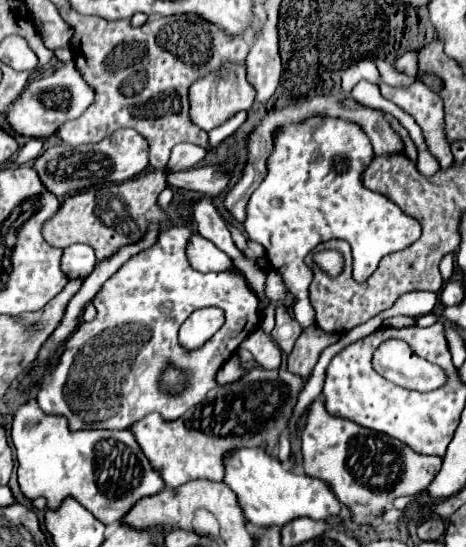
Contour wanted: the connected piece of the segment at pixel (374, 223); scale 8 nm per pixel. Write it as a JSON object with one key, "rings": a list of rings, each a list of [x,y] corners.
{"rings":[[[311,118],[299,126],[285,126],[277,132],[273,156],[267,160],[269,174],[249,198],[243,226],[251,240],[263,244],[267,260],[295,296],[293,316],[301,328],[315,322],[315,310],[309,302],[311,270],[305,264],[305,256],[317,244],[331,238],[347,240],[352,249],[353,278],[363,282],[383,256],[407,248],[421,236],[421,224],[415,218],[363,186],[361,172],[373,156],[371,142],[351,122]]]}

